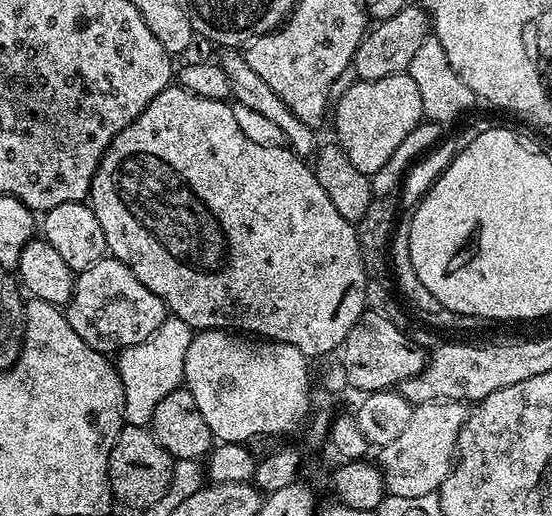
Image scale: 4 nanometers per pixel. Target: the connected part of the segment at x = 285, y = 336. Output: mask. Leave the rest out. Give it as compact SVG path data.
M171 83L163 91L159 91L159 95L155 95L155 99L151 99L149 106L131 123L127 123L127 127L123 127L123 131L119 131L119 135L115 135L115 139L111 139L111 143L106 147L105 153L101 157L99 167L93 176L87 203L93 208L95 211L95 219L99 219L99 224L103 227L105 247L111 256L119 259L127 267L131 267L131 271L135 271L135 279L139 279L139 283L143 283L143 287L147 287L147 291L155 291L155 295L159 295L159 299L163 299L166 310L168 310L172 316L183 319L183 323L190 325L194 331L200 331L202 329L240 331L242 334L256 335L261 339L291 343L291 347L299 347L299 351L303 351L305 357L316 359L316 357L325 357L328 353L336 354L341 346L344 345L347 335L351 331L351 327L355 327L355 323L359 320L361 314L366 312L365 284L367 282L367 274L365 272L365 264L361 258L361 252L359 251L356 224L347 219L343 219L343 215L339 215L339 211L335 211L335 206L331 204L331 198L327 196L327 191L323 191L323 187L319 187L319 179L313 174L312 168L310 168L302 158L298 157L292 149L285 145L280 145L279 147L262 147L260 143L254 143L251 139L247 139L247 135L243 135L243 131L239 128L239 123L235 120L233 105L230 104L229 101L203 99L199 95L191 95L191 91L182 89L181 86L176 83Z

